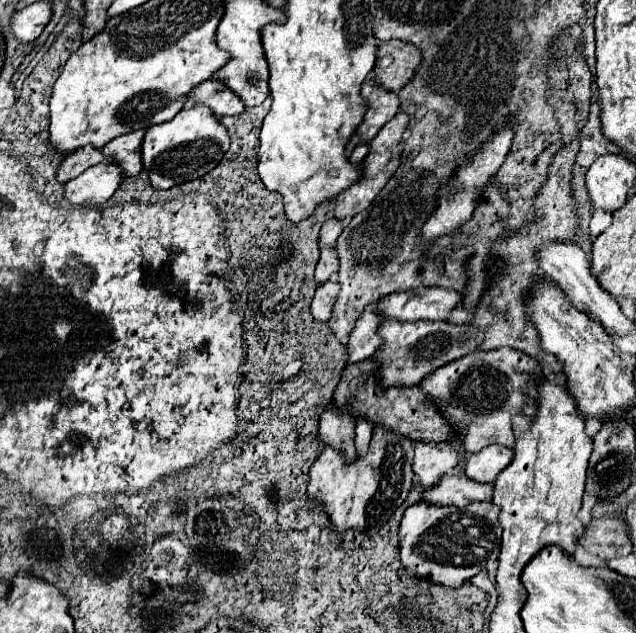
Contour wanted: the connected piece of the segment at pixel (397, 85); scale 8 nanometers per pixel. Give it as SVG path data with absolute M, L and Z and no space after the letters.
M401 40L381 42L373 76L387 90L399 92L405 84L411 82L421 62L423 62L423 56L419 48L415 48L413 44L401 42Z

